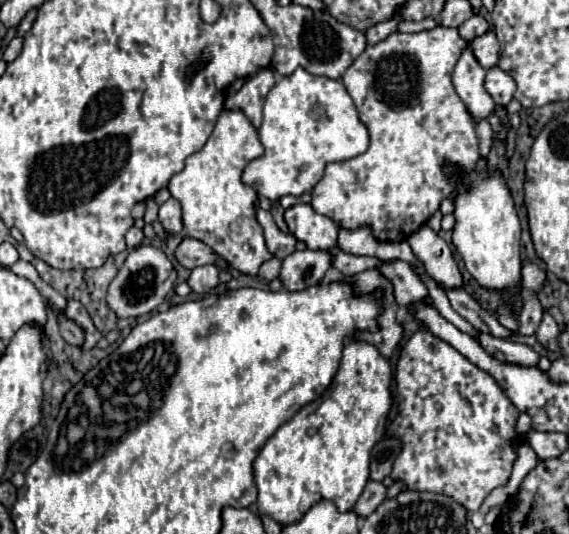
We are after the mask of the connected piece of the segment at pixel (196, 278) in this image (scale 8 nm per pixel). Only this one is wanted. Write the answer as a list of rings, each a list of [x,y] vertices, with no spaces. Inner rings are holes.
[[[213,264],[193,268],[193,272],[191,272],[187,282],[189,282],[189,286],[193,288],[195,294],[207,294],[207,292],[211,292],[213,288],[217,288],[221,284],[219,268],[213,266]]]

